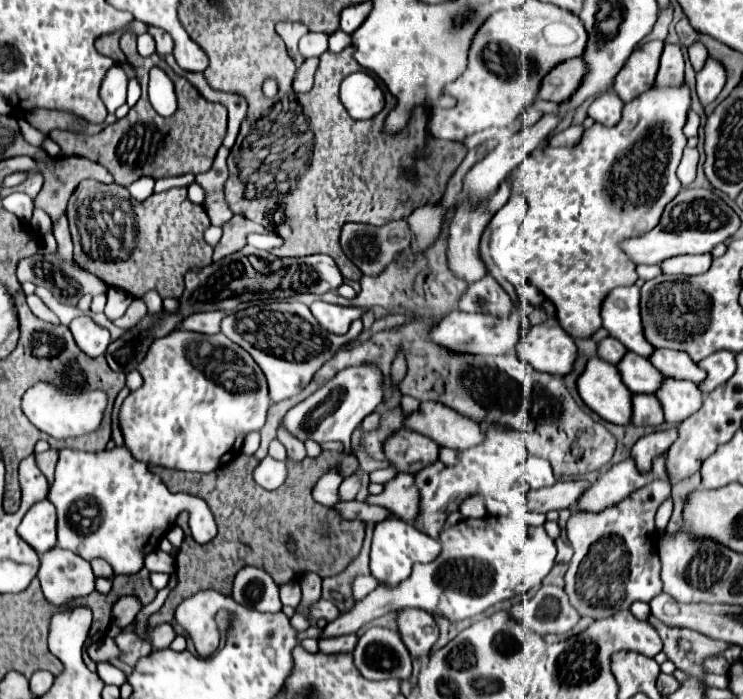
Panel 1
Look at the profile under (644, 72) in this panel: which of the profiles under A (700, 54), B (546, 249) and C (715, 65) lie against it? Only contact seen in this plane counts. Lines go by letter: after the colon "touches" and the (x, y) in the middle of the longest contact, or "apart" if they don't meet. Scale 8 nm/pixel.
A: apart
B: touches (639, 94)
C: apart

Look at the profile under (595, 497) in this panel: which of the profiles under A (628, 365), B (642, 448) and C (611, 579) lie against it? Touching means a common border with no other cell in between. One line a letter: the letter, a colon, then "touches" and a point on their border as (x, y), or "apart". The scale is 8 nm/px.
A: apart
B: touches (652, 465)
C: touches (618, 501)

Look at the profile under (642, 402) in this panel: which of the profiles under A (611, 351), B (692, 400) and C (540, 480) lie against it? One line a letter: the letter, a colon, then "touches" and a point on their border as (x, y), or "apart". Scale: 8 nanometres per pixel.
A: apart
B: touches (661, 407)
C: apart

